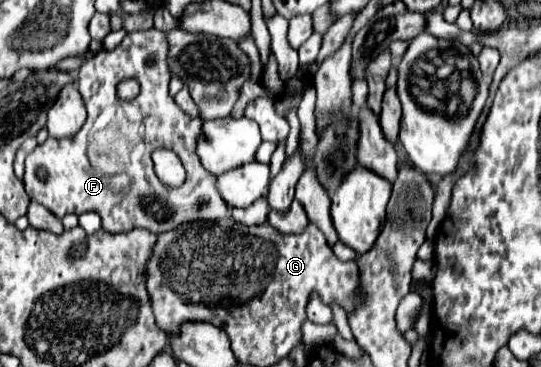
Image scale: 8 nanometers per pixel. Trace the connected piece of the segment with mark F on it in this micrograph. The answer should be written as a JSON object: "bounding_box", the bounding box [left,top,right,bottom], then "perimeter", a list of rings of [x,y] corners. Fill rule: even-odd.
{"bounding_box":[25,29,227,233],"perimeter":[[[151,29],[151,31],[139,31],[139,33],[129,33],[115,49],[105,51],[95,55],[93,59],[85,61],[79,69],[79,91],[85,99],[87,107],[87,121],[83,129],[71,137],[71,139],[47,139],[43,145],[39,145],[25,161],[25,191],[27,195],[47,207],[53,215],[63,219],[67,213],[87,213],[87,211],[97,211],[103,219],[103,229],[109,233],[123,233],[131,231],[135,227],[149,229],[151,233],[163,233],[173,227],[177,227],[183,221],[195,221],[195,219],[221,219],[227,215],[227,205],[223,203],[221,195],[215,189],[215,177],[205,171],[195,155],[195,139],[199,135],[201,119],[187,115],[169,95],[169,69],[165,63],[167,57],[167,41],[165,33]],[[133,75],[139,85],[141,93],[131,99],[119,99],[117,97],[117,85]],[[171,145],[171,151],[179,155],[183,161],[183,167],[187,171],[187,179],[181,187],[171,189],[165,187],[153,173],[153,161],[151,153],[159,147]],[[43,169],[45,177],[41,179],[37,171]]]}

